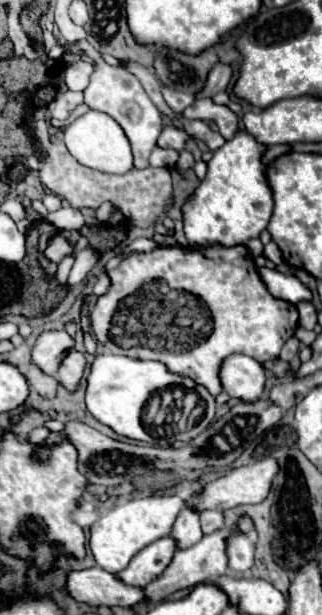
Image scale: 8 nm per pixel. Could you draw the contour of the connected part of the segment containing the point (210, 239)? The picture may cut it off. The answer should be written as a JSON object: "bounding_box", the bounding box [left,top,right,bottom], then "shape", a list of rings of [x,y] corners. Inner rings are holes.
{"bounding_box":[181,130,273,248],"shape":[[[239,130],[233,140],[213,152],[213,158],[207,164],[207,176],[181,206],[185,236],[191,246],[203,248],[221,244],[231,248],[247,244],[251,238],[259,238],[267,228],[273,210],[273,196],[265,178],[265,166],[261,164],[263,152],[265,146],[255,142],[255,138],[245,130]]]}

